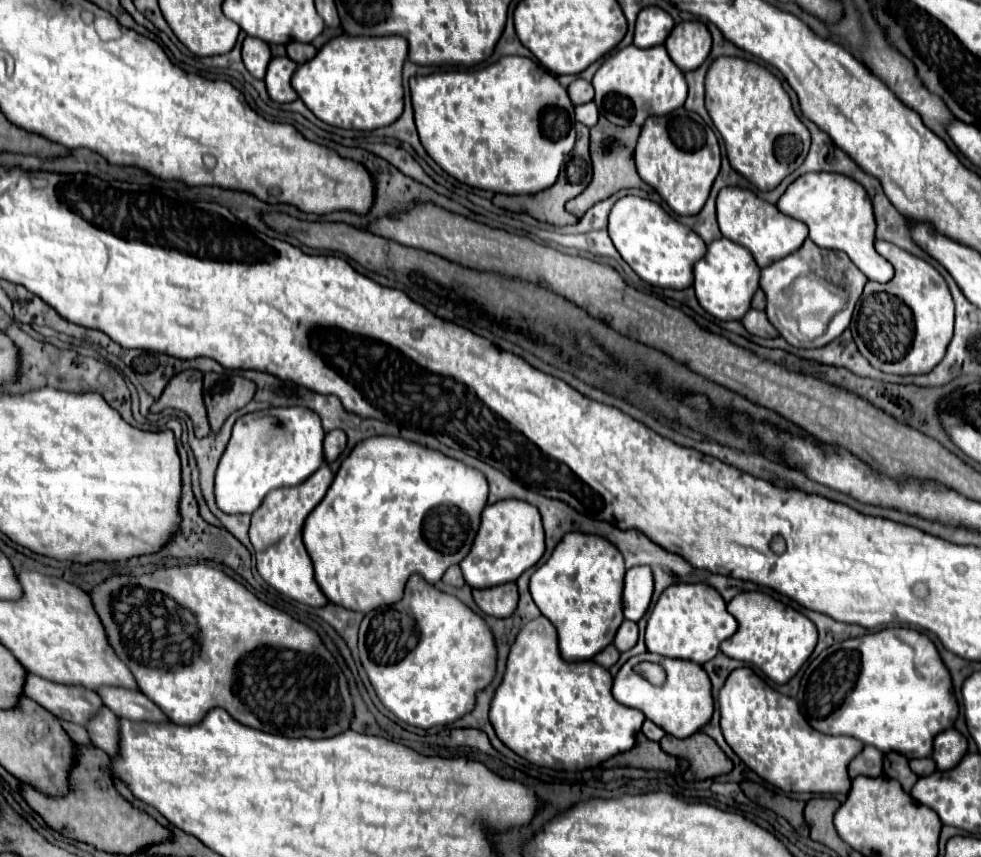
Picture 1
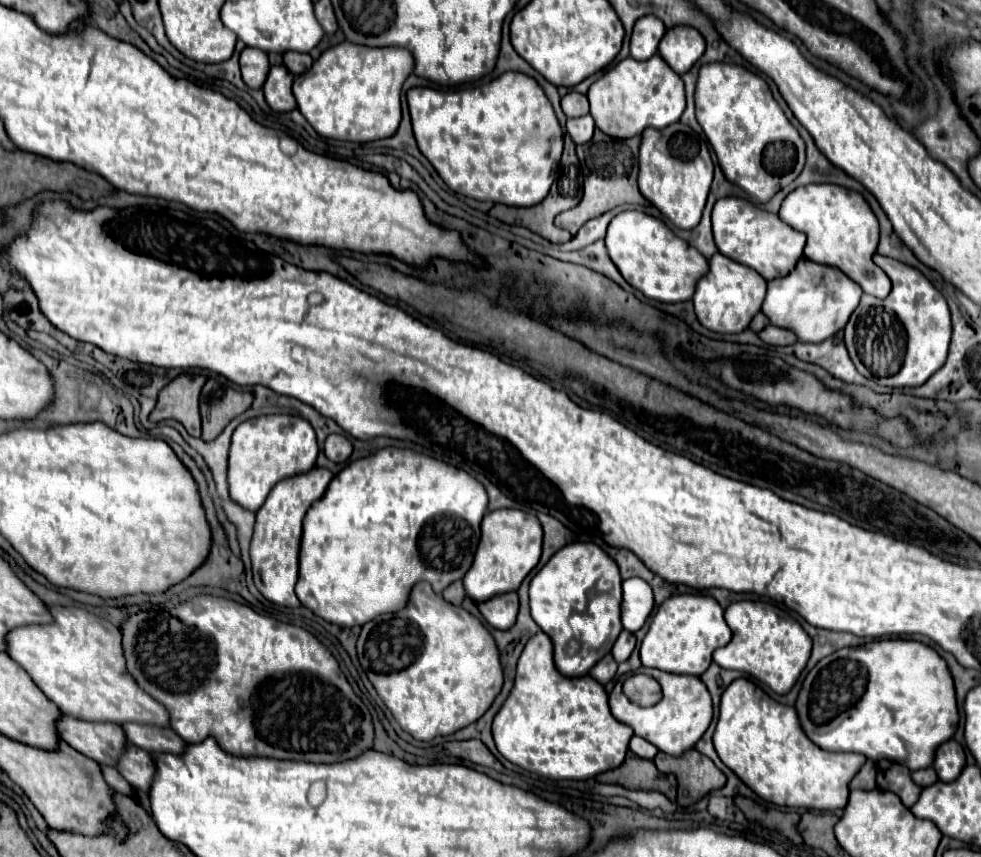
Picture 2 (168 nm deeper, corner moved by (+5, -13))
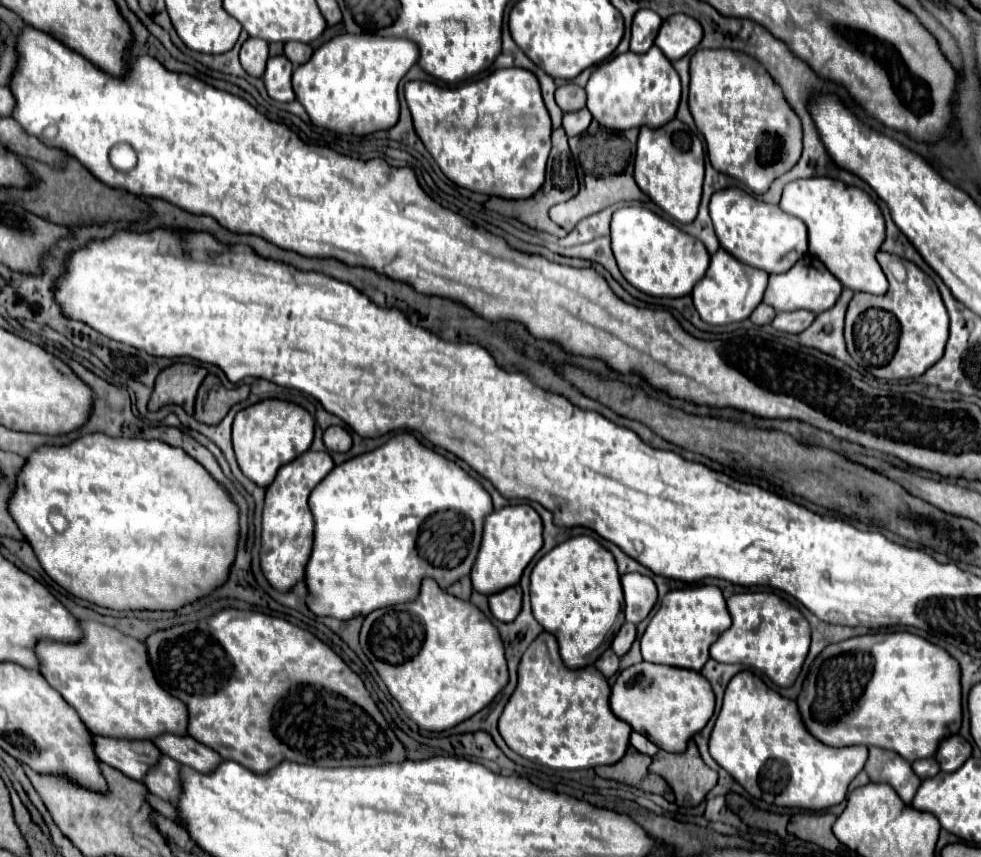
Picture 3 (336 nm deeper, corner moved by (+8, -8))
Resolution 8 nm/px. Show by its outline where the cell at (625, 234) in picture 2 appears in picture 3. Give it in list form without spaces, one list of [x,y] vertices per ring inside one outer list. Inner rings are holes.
[[[624,207],[612,217],[612,251],[624,279],[652,297],[684,297],[704,277],[710,255],[702,241],[644,207]]]

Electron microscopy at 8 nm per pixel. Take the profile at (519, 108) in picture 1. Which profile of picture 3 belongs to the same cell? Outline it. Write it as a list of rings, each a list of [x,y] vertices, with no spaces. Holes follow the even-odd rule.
[[[498,69],[482,81],[462,87],[441,87],[424,81],[404,85],[404,95],[414,119],[414,129],[442,173],[460,187],[504,199],[532,197],[544,183],[550,153],[552,123],[540,95],[540,85],[532,71]]]

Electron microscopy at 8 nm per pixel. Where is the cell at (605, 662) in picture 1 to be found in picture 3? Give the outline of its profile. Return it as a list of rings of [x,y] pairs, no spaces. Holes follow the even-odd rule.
[[[608,649],[608,651],[602,653],[602,657],[600,657],[594,665],[596,665],[606,677],[612,677],[612,675],[618,671],[618,663],[620,663],[620,657],[616,657],[612,649]]]

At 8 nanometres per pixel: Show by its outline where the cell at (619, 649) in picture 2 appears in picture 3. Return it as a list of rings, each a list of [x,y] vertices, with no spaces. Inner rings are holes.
[[[624,623],[622,629],[618,631],[618,635],[616,635],[614,641],[612,641],[612,651],[614,651],[618,657],[622,657],[624,653],[628,653],[628,649],[630,649],[632,643],[634,643],[634,639],[636,639],[636,625]]]

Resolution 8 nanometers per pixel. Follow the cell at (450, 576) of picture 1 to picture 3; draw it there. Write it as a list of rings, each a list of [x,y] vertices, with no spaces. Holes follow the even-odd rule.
[[[470,577],[458,579],[458,581],[456,581],[452,587],[448,587],[446,591],[452,593],[452,595],[456,595],[456,597],[460,597],[460,599],[470,599],[470,595],[472,595],[472,581],[470,581]]]

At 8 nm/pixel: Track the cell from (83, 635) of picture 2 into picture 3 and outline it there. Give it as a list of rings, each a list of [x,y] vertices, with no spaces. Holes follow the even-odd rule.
[[[80,621],[84,637],[80,643],[56,643],[56,641],[42,641],[38,643],[38,659],[42,663],[40,673],[46,681],[78,711],[80,719],[88,725],[94,735],[114,737],[114,739],[156,739],[164,733],[174,735],[188,735],[188,709],[186,705],[164,691],[154,677],[150,657],[146,645],[134,637],[122,635],[118,629],[106,627],[96,621]]]

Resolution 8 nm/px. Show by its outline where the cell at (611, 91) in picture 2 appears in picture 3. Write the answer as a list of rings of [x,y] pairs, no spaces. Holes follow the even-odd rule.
[[[654,45],[648,53],[636,55],[632,51],[612,57],[600,63],[588,83],[588,111],[592,117],[608,129],[632,129],[632,127],[662,127],[668,123],[680,103],[680,77],[666,55]]]

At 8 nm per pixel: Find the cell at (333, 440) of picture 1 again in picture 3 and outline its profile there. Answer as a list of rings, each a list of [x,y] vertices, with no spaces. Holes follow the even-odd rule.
[[[328,427],[324,431],[324,445],[328,447],[328,451],[348,451],[352,447],[352,437],[346,429],[342,427]]]

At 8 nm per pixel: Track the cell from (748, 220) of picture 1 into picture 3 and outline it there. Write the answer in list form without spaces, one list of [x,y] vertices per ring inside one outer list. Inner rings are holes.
[[[738,187],[716,191],[710,201],[710,215],[720,245],[738,261],[766,273],[788,271],[796,263],[796,259],[800,259],[808,251],[806,225],[800,219],[784,213],[778,205],[754,199]]]

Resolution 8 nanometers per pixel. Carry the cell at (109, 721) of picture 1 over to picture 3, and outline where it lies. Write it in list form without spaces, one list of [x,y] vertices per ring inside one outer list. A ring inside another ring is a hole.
[[[164,755],[142,783],[150,793],[162,797],[168,803],[174,803],[180,795],[180,763]]]

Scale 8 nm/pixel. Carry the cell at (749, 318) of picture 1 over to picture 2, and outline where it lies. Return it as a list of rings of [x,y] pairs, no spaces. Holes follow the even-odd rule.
[[[765,326],[759,334],[757,334],[765,344],[771,344],[771,346],[789,346],[789,344],[795,344],[795,334],[793,332],[785,332],[783,328],[775,328],[775,326]]]

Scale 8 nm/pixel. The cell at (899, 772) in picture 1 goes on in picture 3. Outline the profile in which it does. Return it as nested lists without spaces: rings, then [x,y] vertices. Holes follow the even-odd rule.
[[[870,747],[870,757],[864,771],[868,773],[872,783],[888,783],[890,787],[894,787],[894,791],[908,805],[912,803],[922,783],[906,759],[900,759],[900,755],[896,755],[894,751],[880,747]]]

